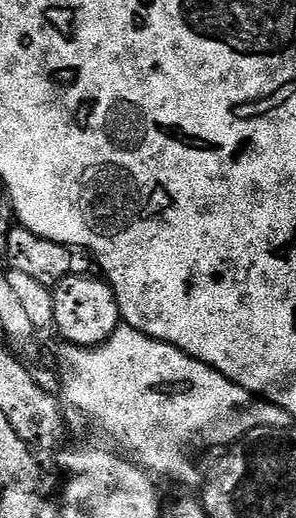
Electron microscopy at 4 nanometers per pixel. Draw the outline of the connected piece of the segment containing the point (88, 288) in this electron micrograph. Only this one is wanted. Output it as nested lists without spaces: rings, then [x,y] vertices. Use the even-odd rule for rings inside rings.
[[[74,272],[52,287],[55,300],[53,326],[70,346],[101,346],[122,325],[119,304],[112,286],[104,277],[96,277],[88,278],[85,274]]]

